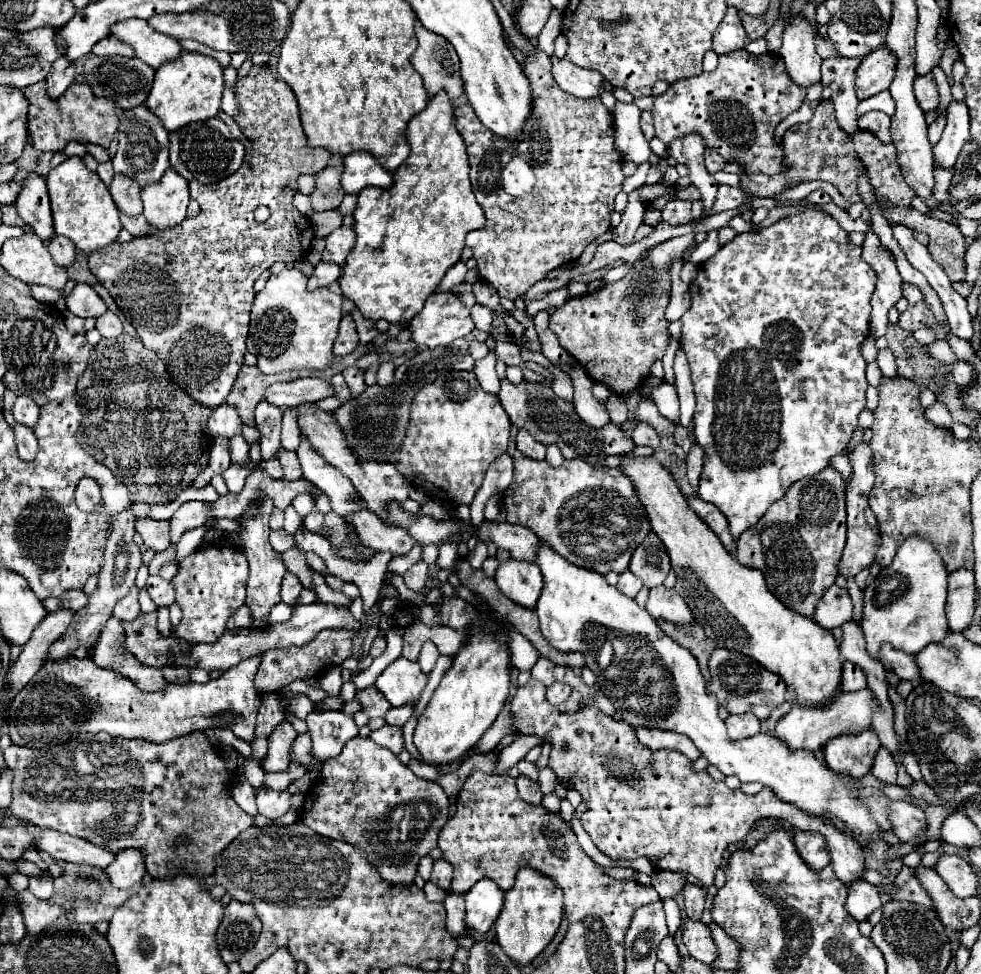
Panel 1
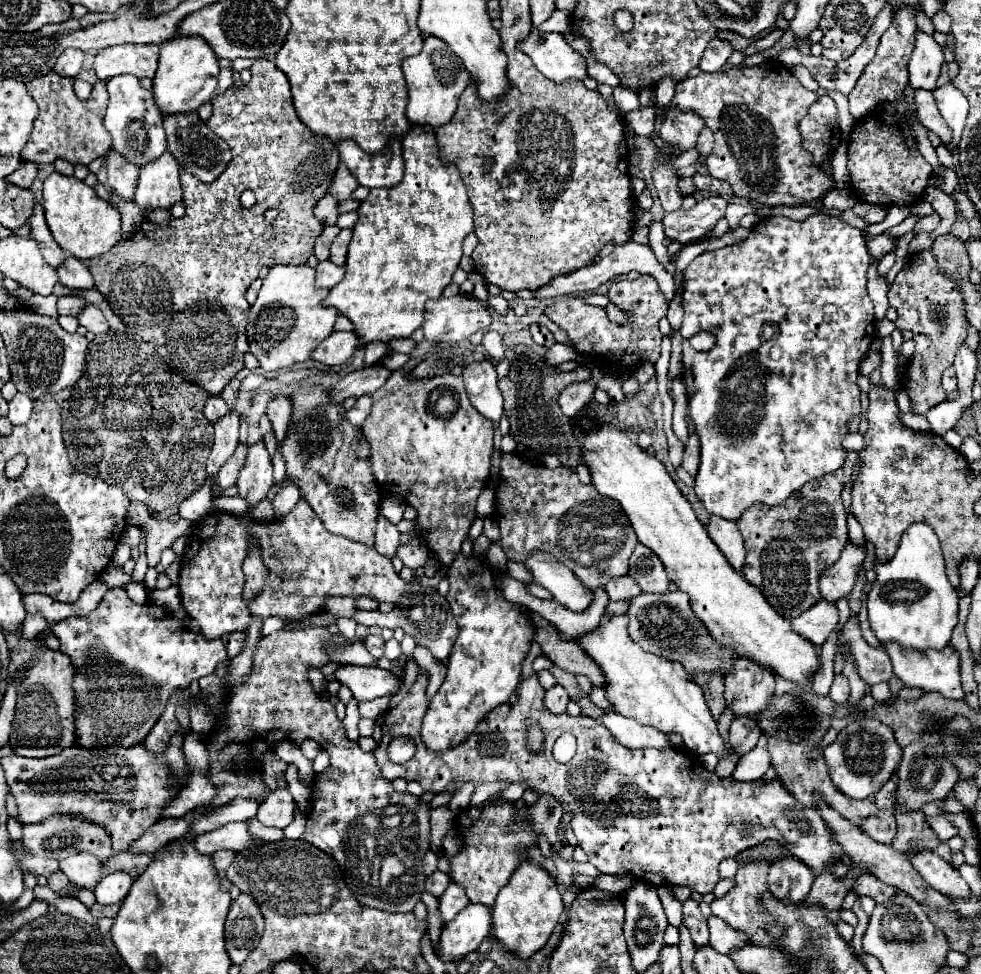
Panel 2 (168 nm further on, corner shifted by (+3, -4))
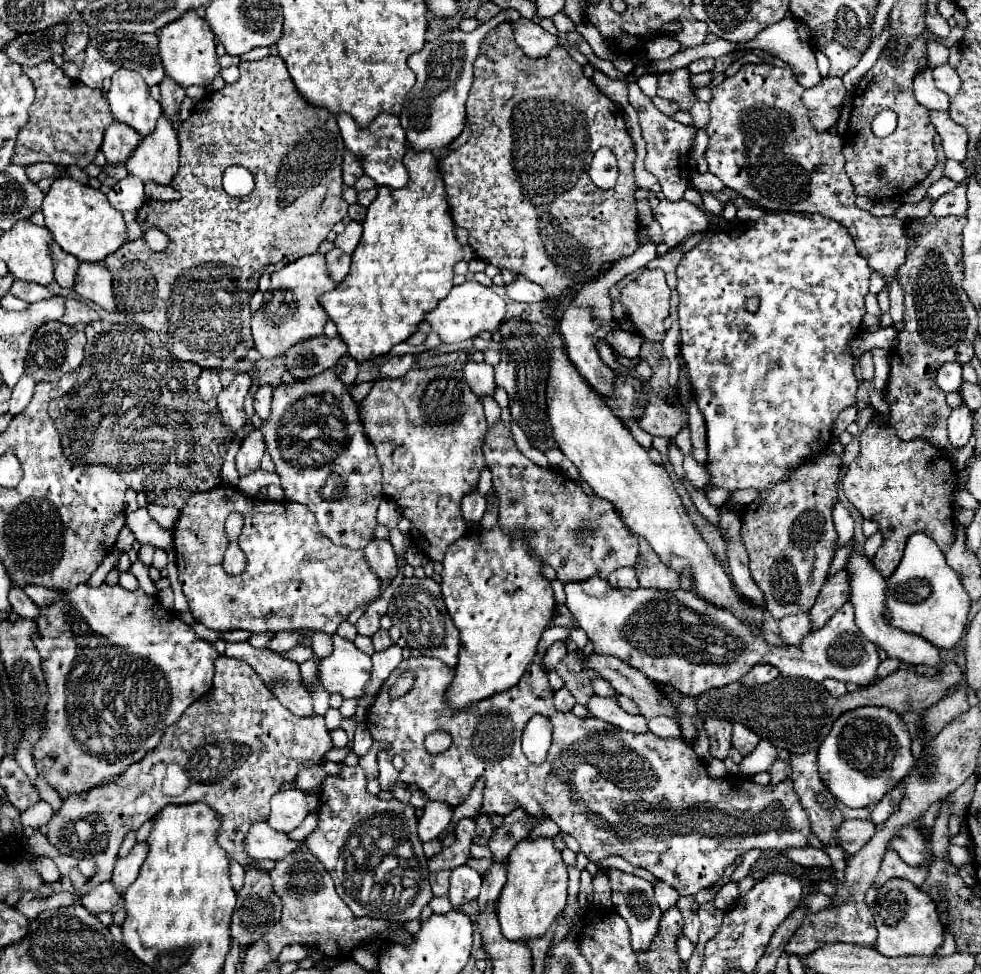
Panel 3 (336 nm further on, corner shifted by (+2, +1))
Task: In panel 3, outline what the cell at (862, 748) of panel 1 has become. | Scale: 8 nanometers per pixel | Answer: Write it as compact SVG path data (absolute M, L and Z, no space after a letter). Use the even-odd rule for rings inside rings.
M860 707L836 719L818 749L818 773L828 791L848 807L876 805L900 785L914 767L910 733L902 717L888 707Z

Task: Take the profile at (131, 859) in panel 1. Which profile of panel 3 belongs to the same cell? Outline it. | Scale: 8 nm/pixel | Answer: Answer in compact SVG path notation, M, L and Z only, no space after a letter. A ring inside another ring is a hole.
M106 881L106 883L94 887L92 891L88 891L88 895L82 897L82 905L96 915L102 911L112 911L112 907L118 903L118 899L120 899L120 895L116 893L114 885L110 881Z

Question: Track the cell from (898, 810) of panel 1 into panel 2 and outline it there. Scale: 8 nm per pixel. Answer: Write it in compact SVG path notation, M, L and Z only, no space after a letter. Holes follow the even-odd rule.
M891 808L879 810L877 814L865 818L861 830L867 832L873 840L879 840L879 842L891 846L893 840L895 840L895 832L897 832L897 824L895 824L893 810Z

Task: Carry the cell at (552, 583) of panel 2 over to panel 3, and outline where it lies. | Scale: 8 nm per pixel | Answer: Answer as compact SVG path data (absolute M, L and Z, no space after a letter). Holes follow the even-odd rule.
M592 577L582 583L566 583L566 607L572 611L574 619L586 631L588 639L594 643L594 653L612 655L628 663L630 667L642 671L656 685L676 687L684 695L700 695L712 687L726 687L728 683L740 681L754 665L768 663L780 671L784 677L802 677L816 683L824 679L836 679L844 683L856 683L860 687L870 685L876 679L876 669L880 665L878 647L864 639L854 623L854 609L846 603L820 631L810 633L800 641L800 645L776 647L768 645L764 637L754 633L748 623L732 615L724 607L714 607L694 591L660 591L660 589L614 589L608 581Z

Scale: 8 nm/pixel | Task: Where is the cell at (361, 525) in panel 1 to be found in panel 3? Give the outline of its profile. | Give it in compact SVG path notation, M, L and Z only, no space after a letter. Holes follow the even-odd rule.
M328 369L302 383L276 385L270 417L260 431L280 475L284 497L310 507L320 531L332 543L364 549L376 527L382 469L370 439L364 435L358 407L336 373Z

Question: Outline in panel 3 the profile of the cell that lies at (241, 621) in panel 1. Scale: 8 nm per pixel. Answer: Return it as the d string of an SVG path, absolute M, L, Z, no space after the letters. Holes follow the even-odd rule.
M240 641L240 643L228 643L226 645L226 655L228 657L236 657L236 659L242 659L246 661L252 669L258 671L258 675L264 679L264 683L270 683L270 689L274 691L274 697L286 707L290 709L294 715L298 717L308 717L308 715L314 715L314 709L312 709L312 699L308 695L308 691L304 689L302 685L302 677L300 677L300 669L294 661L288 661L288 659L282 659L278 653L272 653L270 649L256 649L252 647L250 643L246 641Z

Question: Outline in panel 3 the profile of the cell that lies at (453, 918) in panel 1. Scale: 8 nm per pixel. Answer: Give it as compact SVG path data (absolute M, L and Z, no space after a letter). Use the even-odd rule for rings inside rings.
M468 865L456 867L452 871L452 879L450 879L450 903L454 905L454 909L462 907L464 903L470 903L478 897L480 893L480 883L482 877L480 873L476 873L474 869L470 869Z

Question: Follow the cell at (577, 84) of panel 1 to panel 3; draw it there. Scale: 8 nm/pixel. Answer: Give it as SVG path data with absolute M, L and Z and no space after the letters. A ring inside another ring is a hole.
M520 17L518 21L514 21L512 31L522 51L534 59L546 57L558 45L556 35L550 35L548 31L544 31L540 25L536 25L532 19L526 19L526 17Z

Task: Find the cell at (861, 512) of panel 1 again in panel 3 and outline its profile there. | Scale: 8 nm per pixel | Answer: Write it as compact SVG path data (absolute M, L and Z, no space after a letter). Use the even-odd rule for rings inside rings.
M838 571L834 577L826 579L822 591L820 591L820 599L816 599L816 603L812 605L810 619L812 619L812 631L818 631L820 627L824 627L824 623L848 601L850 595L850 587L848 587L848 575L846 571Z

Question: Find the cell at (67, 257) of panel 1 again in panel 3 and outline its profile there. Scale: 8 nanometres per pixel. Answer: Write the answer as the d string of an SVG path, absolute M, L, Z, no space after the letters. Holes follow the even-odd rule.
M80 263L76 277L78 277L78 281L74 285L74 291L80 297L100 305L102 309L106 309L110 313L118 311L116 301L114 301L114 291L112 291L112 275L104 265Z

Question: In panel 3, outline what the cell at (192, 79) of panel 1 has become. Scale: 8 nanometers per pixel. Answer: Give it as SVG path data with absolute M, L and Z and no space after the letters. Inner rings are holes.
M188 11L188 15L182 15L180 19L176 19L176 23L168 23L168 27L160 29L160 57L166 75L174 77L174 81L180 87L190 87L190 85L206 87L220 71L214 33L196 11Z

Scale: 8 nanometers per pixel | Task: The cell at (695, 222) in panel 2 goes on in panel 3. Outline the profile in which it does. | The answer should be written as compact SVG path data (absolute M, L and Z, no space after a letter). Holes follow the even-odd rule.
M660 201L656 209L652 209L652 217L660 223L664 231L664 243L672 249L680 245L686 237L694 233L702 233L708 229L706 213L688 201Z

